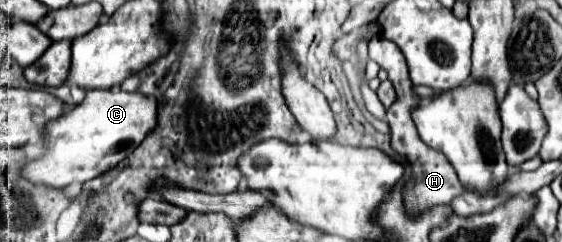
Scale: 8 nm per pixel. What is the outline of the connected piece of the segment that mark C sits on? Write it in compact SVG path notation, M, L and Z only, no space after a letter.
M93 89L87 91L81 105L69 109L59 119L47 123L47 153L29 161L21 175L33 183L45 183L53 187L67 187L71 183L85 183L89 179L99 177L107 169L113 169L119 161L123 161L157 125L157 99L143 93L127 93L121 89Z

